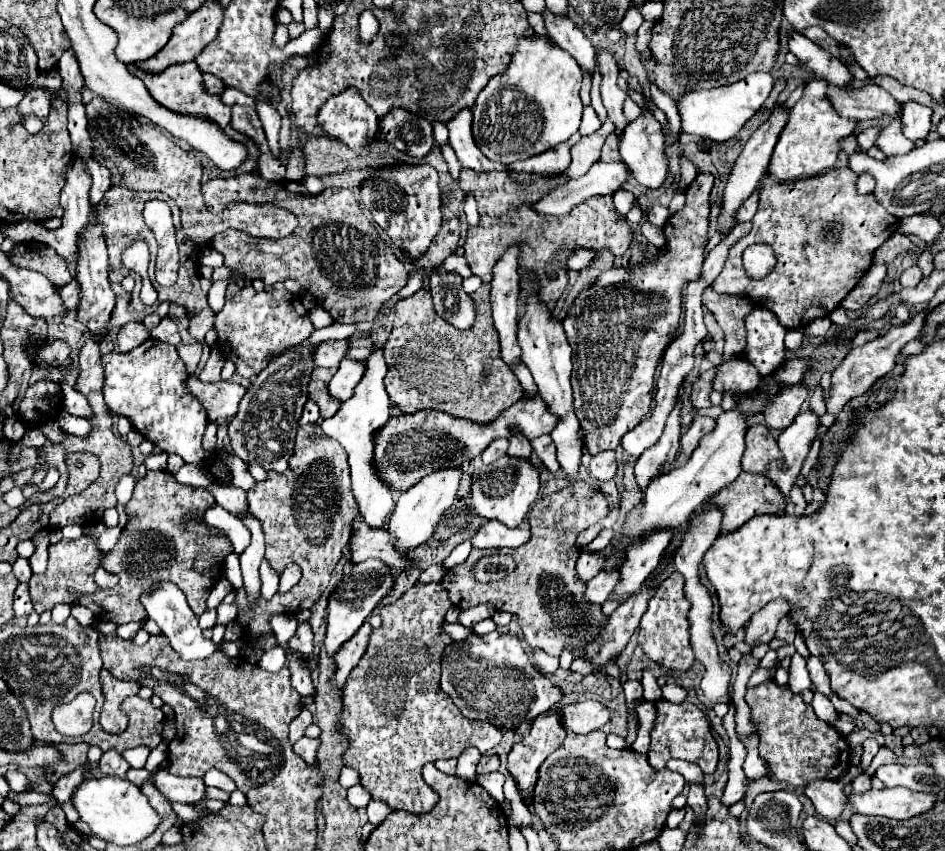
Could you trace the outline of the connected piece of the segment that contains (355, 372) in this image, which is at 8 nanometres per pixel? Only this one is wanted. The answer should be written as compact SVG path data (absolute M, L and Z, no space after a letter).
M345 358L345 360L341 362L337 374L331 378L331 382L329 382L329 386L327 386L329 396L331 396L333 400L345 402L345 400L353 394L353 388L357 386L357 382L361 380L363 368L365 368L363 362Z

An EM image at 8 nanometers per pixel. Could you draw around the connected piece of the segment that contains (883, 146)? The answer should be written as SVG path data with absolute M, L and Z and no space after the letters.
M901 114L882 130L875 145L882 152L888 152L888 155L902 155L915 147L915 144L902 133Z

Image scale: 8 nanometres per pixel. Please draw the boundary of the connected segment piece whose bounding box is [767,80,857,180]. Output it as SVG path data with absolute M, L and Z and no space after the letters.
M811 80L805 86L801 100L789 110L789 120L779 134L779 140L773 148L773 156L767 168L767 174L775 180L799 180L807 176L817 176L833 168L839 144L837 140L855 132L857 122L849 118L837 116L833 106L827 100L827 82L825 80Z

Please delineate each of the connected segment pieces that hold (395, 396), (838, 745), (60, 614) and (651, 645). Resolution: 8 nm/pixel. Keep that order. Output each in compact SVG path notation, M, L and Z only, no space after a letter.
M483 284L477 292L471 294L475 304L475 324L469 330L457 330L447 320L437 316L433 310L431 292L421 288L413 296L403 298L395 304L395 320L393 330L385 342L385 362L387 362L387 376L385 388L391 402L401 412L417 412L417 410L443 410L459 418L467 418L479 424L487 424L495 420L505 408L515 404L523 398L523 388L515 374L509 370L503 360L499 360L499 336L493 326L491 318L491 302L489 302L491 286Z
M767 680L759 686L747 688L747 696L745 696L749 708L751 708L751 720L759 732L759 756L767 762L769 770L773 772L773 776L781 782L787 782L793 788L803 788L809 780L817 780L817 778L827 778L827 780L835 780L839 778L847 768L849 768L849 746L843 740L843 736L827 722L819 720L813 712L813 706L805 704L801 694L791 694L787 686L777 686L773 680Z
M59 603L51 610L51 614L52 620L55 623L60 624L70 616L71 606L65 603Z
M673 572L669 578L665 578L659 584L657 592L649 600L647 612L641 618L639 636L637 636L639 646L653 662L669 670L687 672L695 661L695 655L690 646L689 632L687 632L689 628L687 610L689 610L689 602L683 596L683 576L679 576L679 572Z

